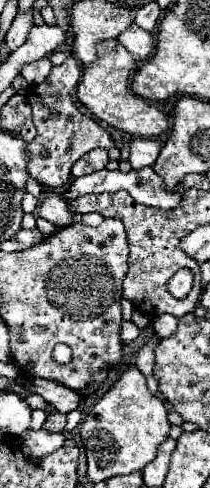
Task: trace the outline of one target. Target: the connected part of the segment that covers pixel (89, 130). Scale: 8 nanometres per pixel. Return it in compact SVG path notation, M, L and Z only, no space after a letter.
M67 57L59 67L53 67L49 77L33 87L33 91L27 95L27 101L33 109L33 123L37 127L37 137L27 145L27 153L31 153L27 163L27 173L31 179L35 179L41 185L47 185L51 189L61 189L69 183L71 177L71 165L81 159L91 149L111 149L113 139L109 133L99 127L99 123L85 113L79 111L79 107L73 101L75 83L79 81L81 65L75 57Z

